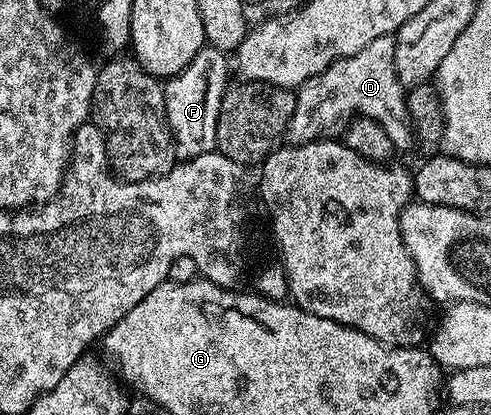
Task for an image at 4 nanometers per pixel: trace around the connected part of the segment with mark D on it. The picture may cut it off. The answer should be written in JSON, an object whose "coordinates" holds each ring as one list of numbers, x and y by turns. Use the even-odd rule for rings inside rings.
{"coordinates":[[394,36,373,39,373,43,369,43,369,47,361,47,357,55,334,61,325,71,313,75,313,79,299,86,286,136,295,143,317,141,334,134,331,132,335,128,338,130,356,115,373,119,385,127,385,135,389,135,396,150,402,151,410,145,412,148,413,130,407,117,407,93,399,82,395,66]]}

